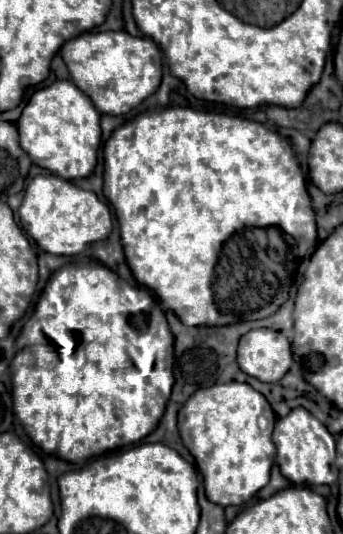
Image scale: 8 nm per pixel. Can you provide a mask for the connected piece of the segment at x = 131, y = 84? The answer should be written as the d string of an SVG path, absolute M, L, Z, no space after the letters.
M126 31L82 33L66 41L60 55L74 85L86 93L100 113L122 115L152 95L162 79L162 51L148 37L132 37Z

